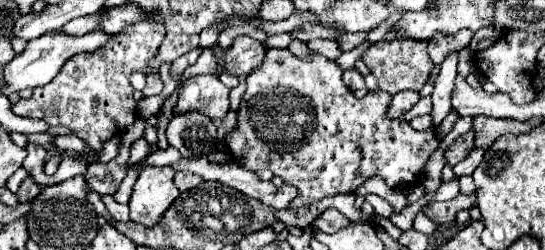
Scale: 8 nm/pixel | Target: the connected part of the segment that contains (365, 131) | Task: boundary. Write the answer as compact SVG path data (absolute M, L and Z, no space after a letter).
M270 48L264 62L246 78L238 126L224 136L224 144L236 164L252 172L268 168L286 184L292 184L298 194L290 208L316 204L324 196L354 192L372 176L384 178L390 186L414 184L420 180L426 160L442 142L438 126L452 109L456 64L458 52L452 52L440 64L431 95L433 127L418 132L404 124L402 118L386 118L388 92L376 88L368 90L360 100L354 98L352 90L342 82L338 64L326 56L298 58L288 48Z

